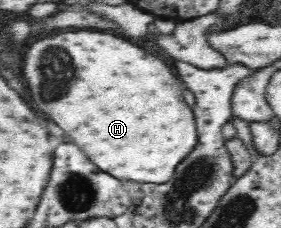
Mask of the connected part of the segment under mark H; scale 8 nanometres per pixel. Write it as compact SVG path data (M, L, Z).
M78 29L34 41L24 53L22 77L34 105L50 115L102 171L116 179L166 183L176 165L196 147L194 115L184 103L180 79L164 61L110 32Z

